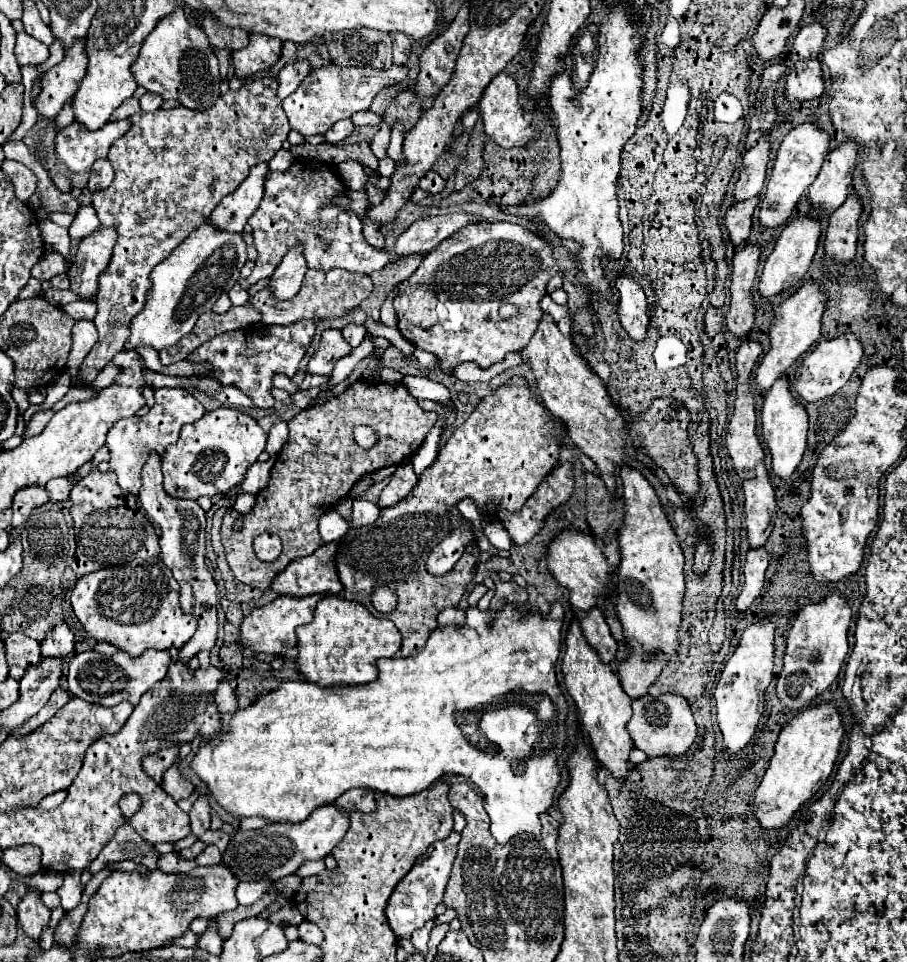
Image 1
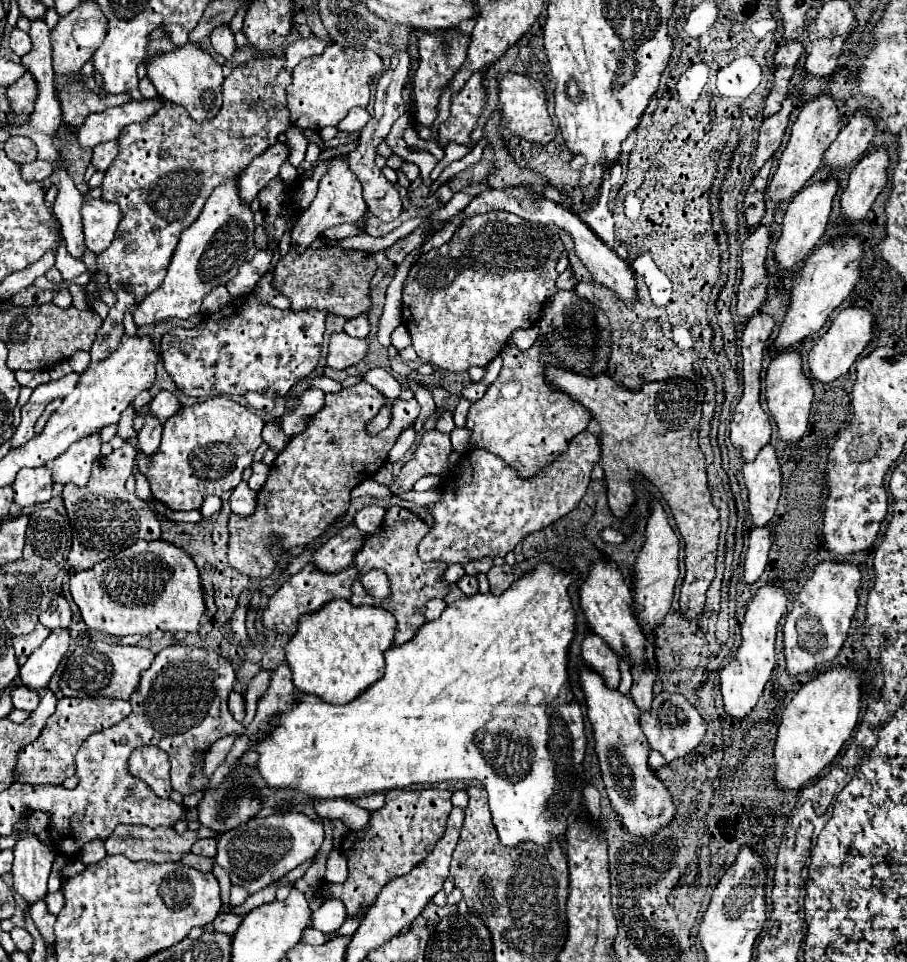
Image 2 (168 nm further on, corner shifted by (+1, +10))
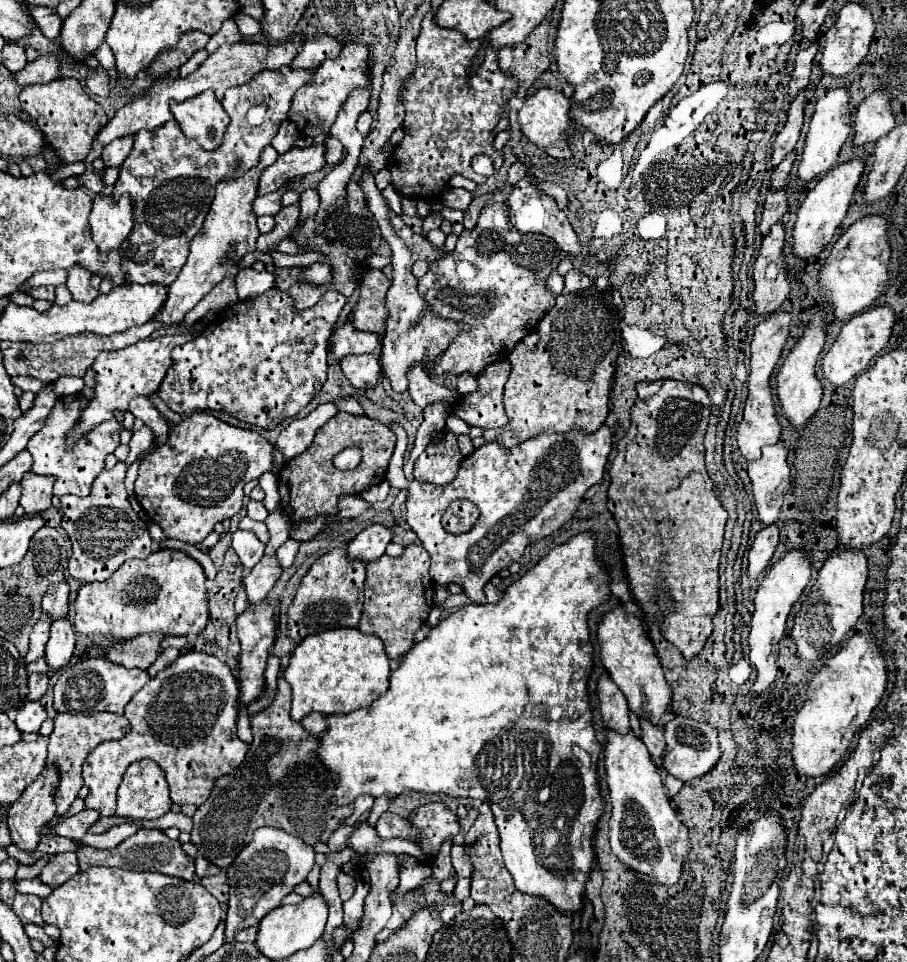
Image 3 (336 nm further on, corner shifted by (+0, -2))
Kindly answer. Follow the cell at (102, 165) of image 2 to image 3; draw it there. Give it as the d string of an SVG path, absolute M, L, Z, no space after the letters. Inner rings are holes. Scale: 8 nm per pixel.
M134 135L114 139L110 145L106 145L106 147L104 147L104 151L102 151L102 159L104 159L106 167L122 165L122 163L124 163L124 159L130 155L132 145L134 145Z

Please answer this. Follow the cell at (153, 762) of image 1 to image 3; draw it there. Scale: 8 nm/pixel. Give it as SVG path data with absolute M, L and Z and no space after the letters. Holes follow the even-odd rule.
M152 759L132 763L118 789L116 815L126 819L158 819L170 811L170 805L164 771Z

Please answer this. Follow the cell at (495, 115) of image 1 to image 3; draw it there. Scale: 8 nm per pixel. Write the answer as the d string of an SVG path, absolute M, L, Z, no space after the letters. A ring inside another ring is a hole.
M548 87L538 89L534 95L526 99L524 107L518 111L518 121L524 137L534 145L542 147L550 157L570 159L572 157L570 135L574 133L574 125L570 125L570 107L572 107L572 97L566 97L562 91Z

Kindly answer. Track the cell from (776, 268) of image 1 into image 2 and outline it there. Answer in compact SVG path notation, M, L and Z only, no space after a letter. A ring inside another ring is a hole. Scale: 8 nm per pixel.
M829 179L823 183L807 185L793 197L793 201L789 203L789 207L785 211L783 231L781 231L781 237L777 239L775 255L773 255L773 261L779 269L791 269L795 263L803 261L807 257L807 253L817 245L821 235L825 233L829 213L831 213L831 203L837 193L837 187L839 187L839 183L835 179Z

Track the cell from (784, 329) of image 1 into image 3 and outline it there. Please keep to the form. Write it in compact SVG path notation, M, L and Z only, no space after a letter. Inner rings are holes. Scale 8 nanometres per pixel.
M866 215L850 225L850 229L836 241L830 257L820 269L820 285L826 299L834 305L834 317L838 321L848 321L854 313L864 311L888 291L888 261L888 223L882 215Z

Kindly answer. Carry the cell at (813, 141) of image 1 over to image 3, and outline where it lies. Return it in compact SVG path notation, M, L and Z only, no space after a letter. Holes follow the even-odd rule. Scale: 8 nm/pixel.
M836 87L830 89L818 103L816 103L816 111L810 119L810 129L806 135L806 145L804 145L804 153L802 153L802 161L798 165L798 175L802 181L812 181L814 177L818 177L824 169L830 169L844 145L844 141L848 139L850 131L854 125L854 109L850 107L850 93L846 87Z

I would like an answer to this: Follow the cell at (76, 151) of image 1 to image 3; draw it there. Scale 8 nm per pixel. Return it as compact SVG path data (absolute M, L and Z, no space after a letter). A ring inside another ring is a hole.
M304 33L294 35L294 39L286 41L286 43L248 43L248 41L240 41L240 43L226 43L222 47L218 47L214 53L208 55L208 59L188 77L160 77L152 83L152 87L138 99L126 103L122 109L116 111L116 115L110 119L110 123L98 133L98 141L102 145L108 145L110 141L124 137L128 133L138 133L140 129L158 129L162 127L166 121L170 121L170 99L182 103L190 97L200 95L202 91L212 89L214 95L218 97L218 101L222 101L226 89L234 87L234 85L244 85L250 83L250 79L260 73L260 71L274 71L280 69L284 65L290 65L290 61L298 55L298 47L304 43Z

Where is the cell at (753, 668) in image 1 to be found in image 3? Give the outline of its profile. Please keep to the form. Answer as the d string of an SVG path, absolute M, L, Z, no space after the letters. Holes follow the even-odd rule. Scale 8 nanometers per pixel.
M792 549L766 571L766 577L762 579L756 591L756 597L754 597L756 617L752 617L752 629L750 629L750 661L758 671L758 679L754 683L756 693L768 689L774 683L774 677L778 673L778 667L776 667L778 643L786 631L786 619L794 603L800 599L800 595L804 593L810 581L810 571L812 571L812 563L810 563L808 549Z

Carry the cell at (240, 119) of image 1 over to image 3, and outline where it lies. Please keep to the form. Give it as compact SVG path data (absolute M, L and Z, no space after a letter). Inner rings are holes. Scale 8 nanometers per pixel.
M282 67L276 71L262 71L254 81L228 89L222 105L226 105L230 125L216 151L204 151L194 139L186 139L176 121L136 135L132 153L122 163L112 193L116 199L128 193L134 203L134 229L128 241L136 245L138 251L132 259L124 257L122 261L122 271L130 283L170 285L178 277L186 263L190 241L202 229L216 185L258 165L262 149L272 143L280 123L286 121L294 93L310 83L310 79L314 79L314 69L298 71ZM236 159L240 159L240 165L236 165Z

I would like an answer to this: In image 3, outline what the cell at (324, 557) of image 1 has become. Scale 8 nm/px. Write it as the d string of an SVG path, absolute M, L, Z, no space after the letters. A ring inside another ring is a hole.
M382 523L368 525L362 533L358 533L350 545L348 545L348 557L350 559L364 559L374 561L386 553L388 543L392 541L392 527L386 527Z

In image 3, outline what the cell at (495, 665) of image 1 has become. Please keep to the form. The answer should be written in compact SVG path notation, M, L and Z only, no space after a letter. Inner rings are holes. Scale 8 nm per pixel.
M586 531L572 537L568 543L554 547L546 557L542 557L536 567L532 567L526 575L522 575L518 581L514 581L502 595L498 603L486 603L486 605L464 605L450 617L442 619L424 641L416 643L404 657L402 663L390 673L390 687L388 691L378 697L370 707L352 711L348 715L332 715L326 717L328 733L322 737L322 745L318 749L318 757L322 763L338 775L338 787L336 787L336 801L338 805L352 805L358 795L372 795L380 797L384 793L400 795L406 791L424 791L424 793L446 793L452 797L478 797L486 801L496 817L496 825L502 839L502 855L506 869L512 873L516 887L522 893L542 897L544 901L550 901L558 911L566 911L566 915L580 913L586 905L586 893L584 885L590 879L592 863L594 863L594 849L592 849L592 837L598 825L598 819L604 815L604 801L600 795L598 785L598 757L602 751L602 743L596 739L594 727L592 727L592 711L590 711L590 699L588 699L588 677L592 671L592 653L594 647L590 643L590 631L588 631L588 613L596 609L600 603L604 603L610 597L610 573L608 569L598 561L596 557L596 535ZM574 747L586 749L590 755L592 765L584 767L576 755Z

